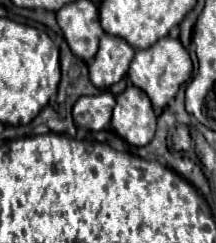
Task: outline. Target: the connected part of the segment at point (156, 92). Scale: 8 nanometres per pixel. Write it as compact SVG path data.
M163 37L161 41L153 43L151 47L139 49L131 61L131 67L129 67L129 79L133 81L135 87L143 89L149 95L155 115L159 115L167 107L167 103L175 97L175 93L191 77L191 73L193 73L191 57L183 49L181 41L173 39L173 37Z

